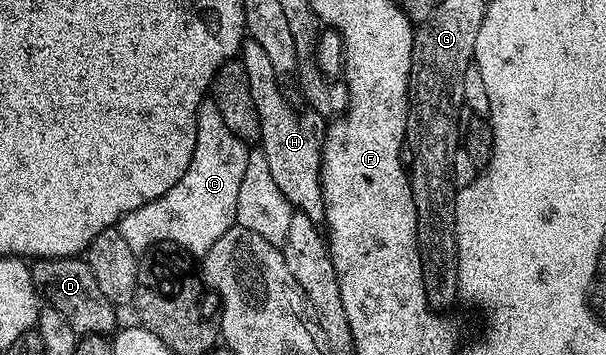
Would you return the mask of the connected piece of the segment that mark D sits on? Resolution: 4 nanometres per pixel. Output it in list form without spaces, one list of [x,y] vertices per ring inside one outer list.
[[[81,257],[68,259],[38,259],[32,264],[33,284],[43,296],[44,302],[65,315],[78,336],[112,336],[118,330],[118,308],[99,289],[95,273],[91,273],[88,262]]]

